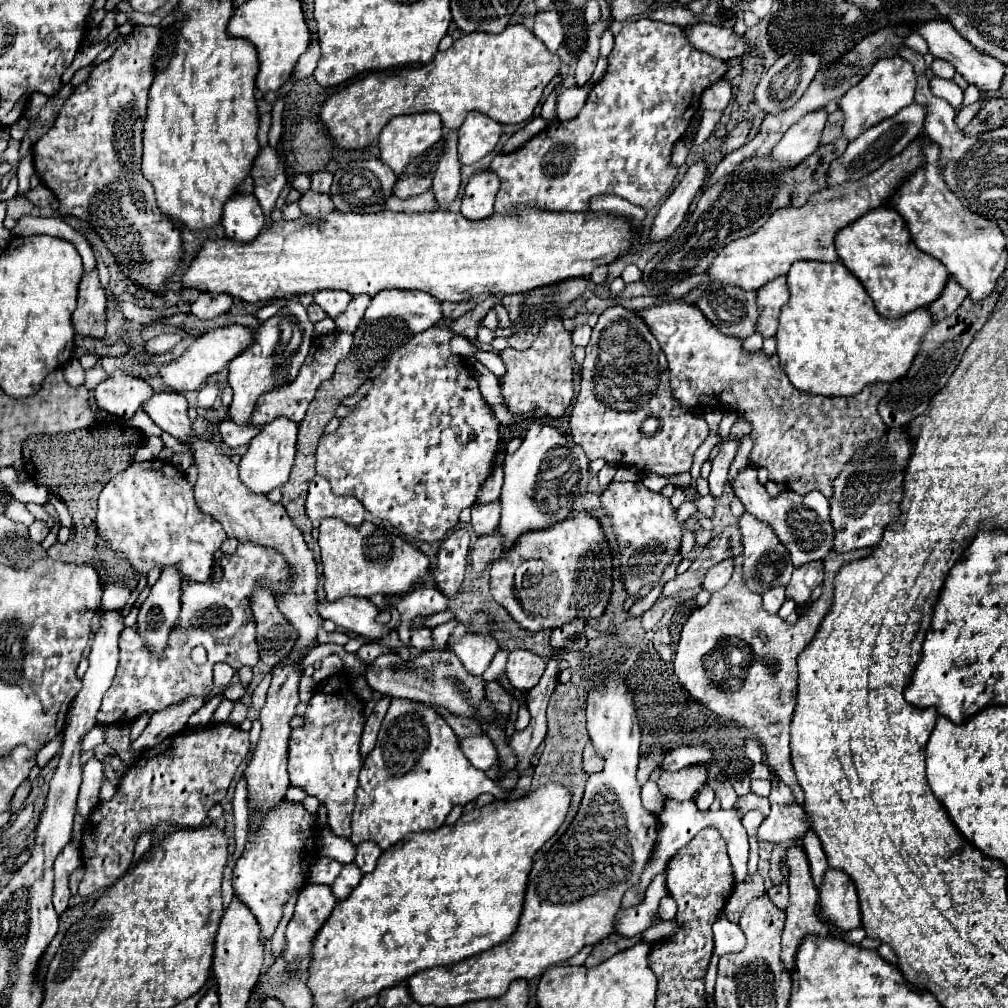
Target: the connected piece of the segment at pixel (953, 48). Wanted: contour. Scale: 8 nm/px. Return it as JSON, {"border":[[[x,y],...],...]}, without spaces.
{"border":[[[930,20],[928,24],[922,24],[916,28],[916,32],[928,42],[928,48],[930,48],[930,54],[936,56],[936,58],[944,58],[948,60],[956,72],[972,86],[976,86],[980,92],[986,94],[988,100],[994,100],[994,98],[1000,98],[1000,84],[1002,84],[1002,78],[1004,78],[1004,64],[992,56],[986,56],[982,52],[976,52],[970,44],[966,44],[966,40],[952,28],[952,24],[948,22],[936,22],[936,20]]]}

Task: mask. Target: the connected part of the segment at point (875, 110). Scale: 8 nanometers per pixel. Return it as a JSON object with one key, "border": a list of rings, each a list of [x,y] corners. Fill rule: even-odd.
{"border":[[[900,56],[878,60],[874,64],[874,68],[870,70],[870,74],[864,80],[860,80],[856,86],[852,86],[840,98],[840,108],[846,116],[844,136],[848,136],[848,140],[856,140],[862,132],[872,128],[880,120],[890,118],[898,110],[902,110],[904,106],[912,104],[914,102],[914,88],[916,88],[916,72],[908,60],[904,60]]]}

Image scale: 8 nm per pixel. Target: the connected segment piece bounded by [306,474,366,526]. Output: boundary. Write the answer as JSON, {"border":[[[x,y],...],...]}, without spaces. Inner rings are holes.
{"border":[[[314,476],[308,488],[306,514],[310,520],[322,518],[340,518],[346,524],[358,526],[366,518],[366,508],[352,496],[336,496],[322,476]]]}

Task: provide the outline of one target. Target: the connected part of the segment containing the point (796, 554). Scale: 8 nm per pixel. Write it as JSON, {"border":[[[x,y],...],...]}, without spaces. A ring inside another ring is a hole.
{"border":[[[748,464],[742,472],[738,472],[738,476],[730,482],[730,486],[744,504],[746,512],[756,516],[758,520],[768,522],[776,530],[780,542],[788,548],[796,566],[808,564],[812,560],[822,560],[832,550],[832,524],[830,524],[828,498],[824,498],[820,492],[810,492],[800,496],[788,490],[778,498],[770,498],[766,488],[758,482],[758,466],[754,464]]]}

